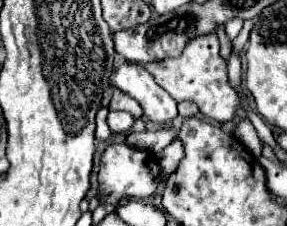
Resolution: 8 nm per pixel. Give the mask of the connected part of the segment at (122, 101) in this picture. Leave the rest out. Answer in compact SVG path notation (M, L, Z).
M115 90L113 92L113 98L111 98L111 104L109 104L109 110L125 110L125 112L131 112L133 118L141 118L143 116L143 110L141 106L127 94L123 94L121 90Z

